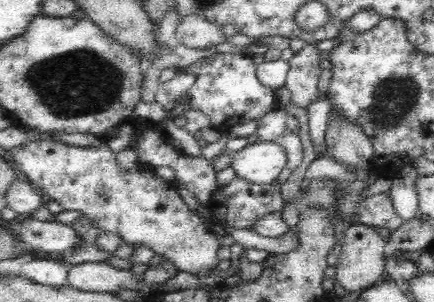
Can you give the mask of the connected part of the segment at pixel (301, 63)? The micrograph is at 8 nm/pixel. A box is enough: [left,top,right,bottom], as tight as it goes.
[284,44,325,108]

